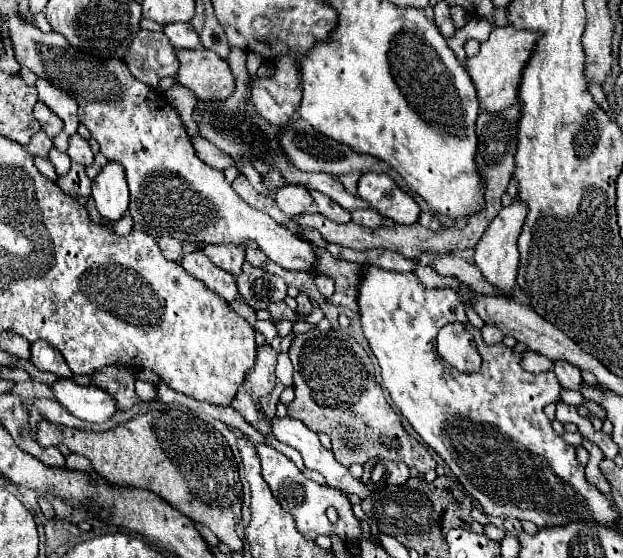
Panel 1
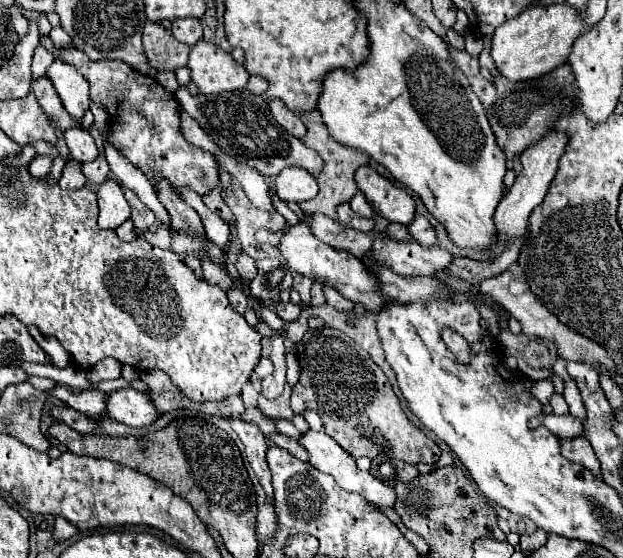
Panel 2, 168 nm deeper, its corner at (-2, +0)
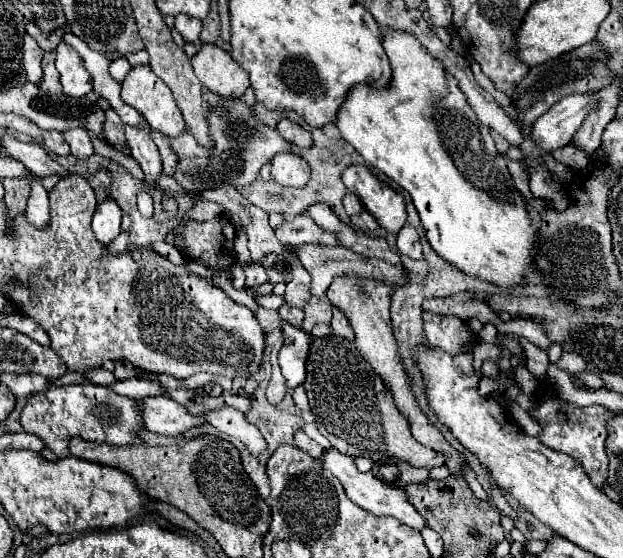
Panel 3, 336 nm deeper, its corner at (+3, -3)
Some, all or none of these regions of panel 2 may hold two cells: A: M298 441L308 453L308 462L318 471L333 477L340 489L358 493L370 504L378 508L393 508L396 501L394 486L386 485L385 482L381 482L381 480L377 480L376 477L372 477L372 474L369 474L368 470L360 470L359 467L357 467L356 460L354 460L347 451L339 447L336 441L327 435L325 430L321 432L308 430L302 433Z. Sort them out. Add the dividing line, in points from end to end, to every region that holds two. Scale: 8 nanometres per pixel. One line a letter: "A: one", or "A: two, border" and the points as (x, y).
A: one

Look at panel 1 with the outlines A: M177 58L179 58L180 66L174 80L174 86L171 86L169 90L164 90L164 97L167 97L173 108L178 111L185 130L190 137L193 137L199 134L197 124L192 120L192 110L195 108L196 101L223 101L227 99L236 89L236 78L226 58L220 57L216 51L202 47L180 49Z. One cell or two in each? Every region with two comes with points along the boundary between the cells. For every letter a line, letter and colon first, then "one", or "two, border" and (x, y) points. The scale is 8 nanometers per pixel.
A: two, border (175, 80), (184, 84), (197, 99)

